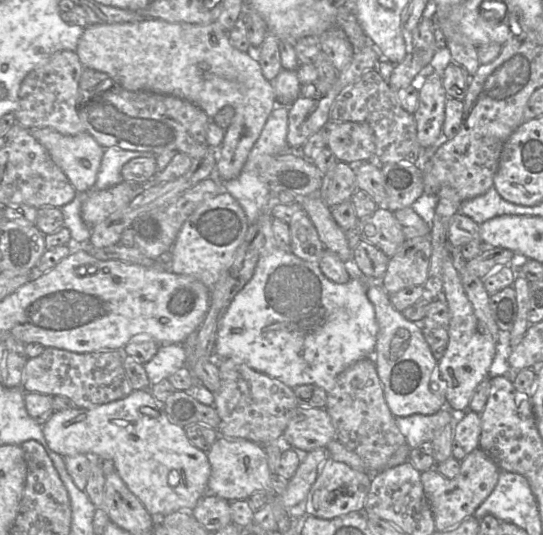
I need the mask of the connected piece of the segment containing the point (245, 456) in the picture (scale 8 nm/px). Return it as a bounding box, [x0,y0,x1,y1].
[206,436,275,502]

